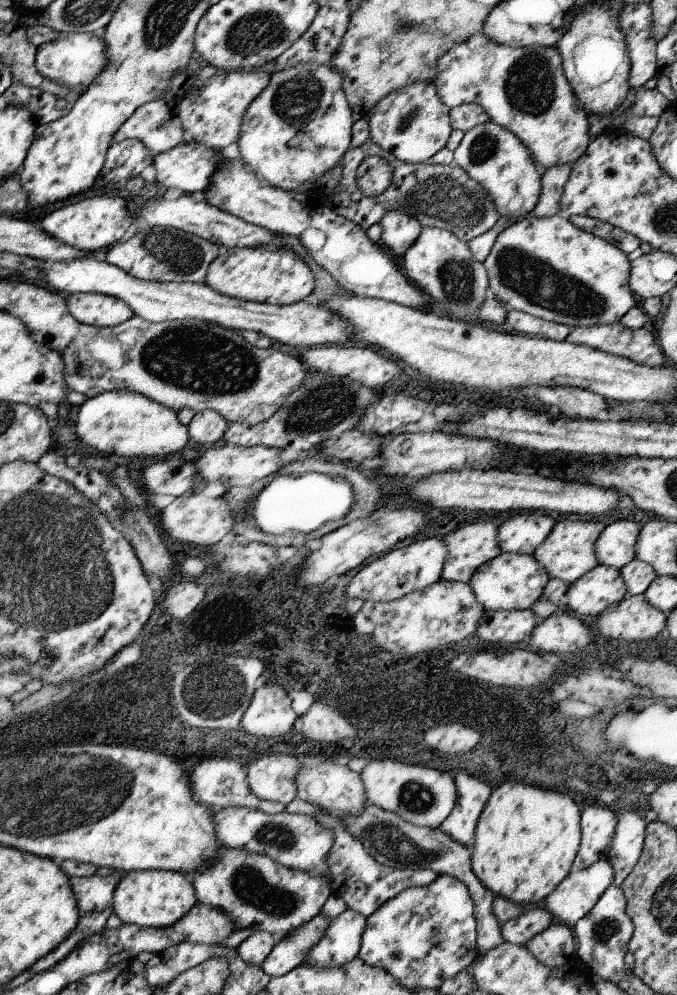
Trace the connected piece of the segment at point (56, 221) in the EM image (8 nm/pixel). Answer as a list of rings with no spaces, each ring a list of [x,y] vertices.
[[[99,196],[99,198],[75,202],[75,204],[71,200],[63,208],[57,208],[51,214],[47,214],[39,222],[39,226],[41,226],[43,232],[47,232],[51,238],[57,238],[61,244],[73,246],[79,252],[89,252],[89,256],[91,256],[99,248],[111,248],[113,244],[117,244],[117,240],[129,228],[131,220],[133,220],[133,214],[127,210],[125,200]]]

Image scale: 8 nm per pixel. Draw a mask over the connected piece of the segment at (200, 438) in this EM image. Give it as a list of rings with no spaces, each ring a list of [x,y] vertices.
[[[203,410],[197,412],[185,428],[189,432],[189,438],[195,440],[197,444],[215,444],[217,440],[223,438],[227,424],[229,422],[215,410]]]

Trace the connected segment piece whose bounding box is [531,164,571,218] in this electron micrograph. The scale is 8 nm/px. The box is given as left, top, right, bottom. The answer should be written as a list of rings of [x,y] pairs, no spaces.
[[[571,164],[569,166],[555,166],[541,176],[541,194],[535,204],[535,210],[531,212],[533,216],[553,218],[559,214],[561,192],[565,188],[569,174],[571,174]]]

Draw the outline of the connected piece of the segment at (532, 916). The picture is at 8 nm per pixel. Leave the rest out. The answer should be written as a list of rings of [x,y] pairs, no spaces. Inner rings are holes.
[[[533,906],[533,908],[527,908],[521,916],[501,924],[501,936],[509,944],[525,946],[533,936],[547,930],[553,922],[555,920],[545,910],[545,906]]]

